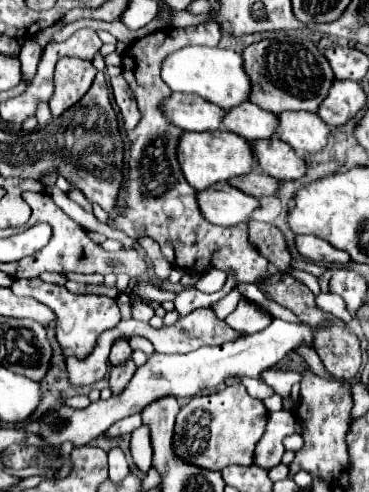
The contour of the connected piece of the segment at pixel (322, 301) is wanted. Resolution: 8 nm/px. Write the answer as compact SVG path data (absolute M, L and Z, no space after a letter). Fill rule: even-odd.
M321 293L321 295L317 297L317 307L319 307L319 309L323 309L323 311L333 313L335 317L343 319L345 323L349 323L349 321L353 319L353 317L351 317L351 313L347 311L345 301L341 301L341 297L339 297L339 295L335 295L335 293Z

